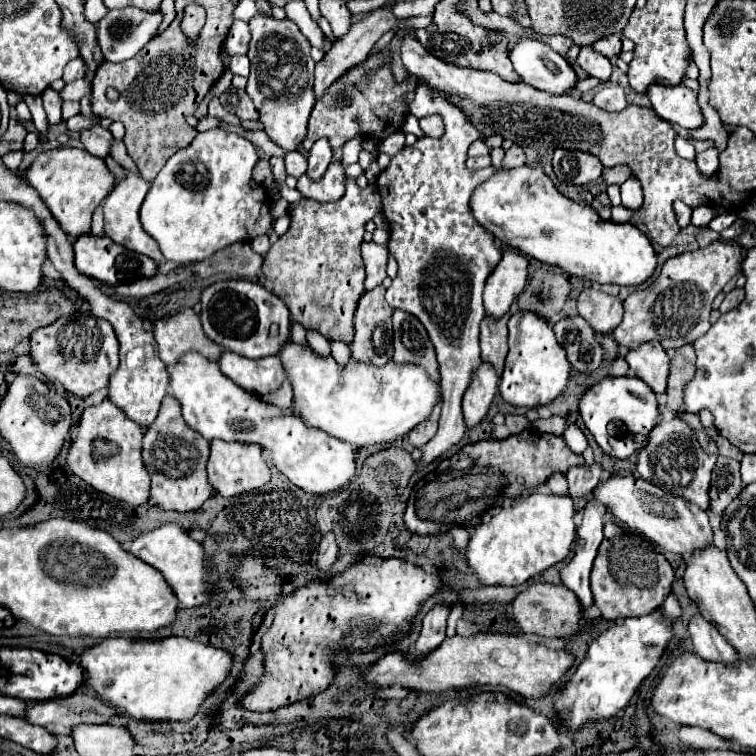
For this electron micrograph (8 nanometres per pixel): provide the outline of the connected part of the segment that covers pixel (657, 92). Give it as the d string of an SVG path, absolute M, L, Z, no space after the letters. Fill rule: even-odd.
M679 84L675 88L651 86L647 96L653 104L653 110L667 122L679 124L681 128L699 128L703 126L703 112L697 104L697 94L687 86Z

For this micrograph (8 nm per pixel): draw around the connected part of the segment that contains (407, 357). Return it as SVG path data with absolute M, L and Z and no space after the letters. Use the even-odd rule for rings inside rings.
M403 310L393 312L393 346L395 362L419 364L425 372L439 382L439 364L435 360L435 348L419 320Z

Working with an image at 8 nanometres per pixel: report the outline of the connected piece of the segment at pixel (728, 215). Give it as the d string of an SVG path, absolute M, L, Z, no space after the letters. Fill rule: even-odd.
M726 211L721 215L716 216L710 223L709 228L716 232L721 232L722 230L728 228L737 220L737 214L734 212Z

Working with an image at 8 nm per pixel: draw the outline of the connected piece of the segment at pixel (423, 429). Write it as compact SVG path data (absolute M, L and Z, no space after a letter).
M435 406L431 418L427 422L423 422L421 426L417 426L411 434L409 434L409 442L415 446L415 448L423 448L437 432L437 420L439 420L439 412L441 412L441 406Z

